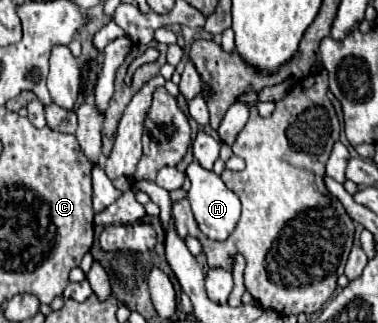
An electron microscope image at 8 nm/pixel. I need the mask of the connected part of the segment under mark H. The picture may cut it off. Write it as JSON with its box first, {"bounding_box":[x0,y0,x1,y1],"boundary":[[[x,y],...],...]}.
{"bounding_box":[187,161,241,239],"boundary":[[[191,161],[187,165],[187,177],[191,181],[191,189],[187,193],[187,199],[191,201],[191,209],[195,213],[195,219],[199,223],[199,229],[211,237],[211,239],[227,239],[229,233],[235,229],[239,215],[241,215],[241,201],[237,199],[237,195],[225,187],[225,183],[221,181],[221,177],[217,173],[213,173],[211,169],[201,167],[197,161]]]}

